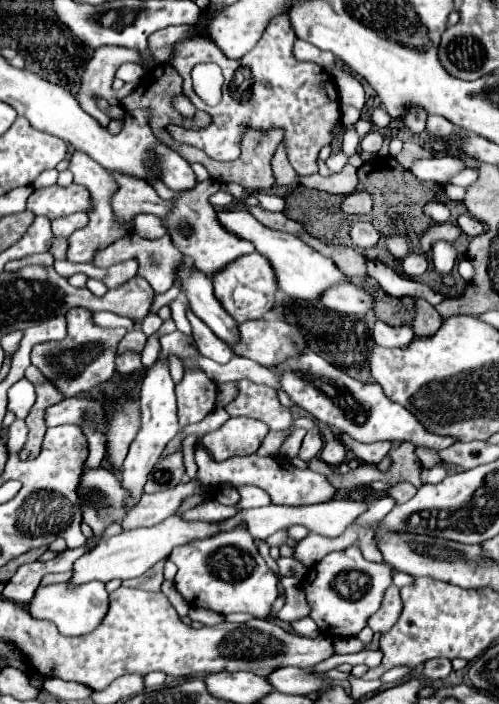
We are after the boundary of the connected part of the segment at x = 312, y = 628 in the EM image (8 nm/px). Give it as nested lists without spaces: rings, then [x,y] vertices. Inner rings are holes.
[[[309,616],[299,618],[299,620],[293,620],[293,622],[291,622],[291,628],[293,628],[293,632],[297,632],[299,636],[307,636],[307,638],[317,638],[317,636],[319,636],[319,630],[317,630],[315,622],[313,622]]]

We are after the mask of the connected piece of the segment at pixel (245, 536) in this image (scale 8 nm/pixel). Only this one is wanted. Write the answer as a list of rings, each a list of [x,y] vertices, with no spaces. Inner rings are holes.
[[[243,524],[205,540],[175,546],[169,560],[177,566],[175,588],[189,606],[207,608],[219,614],[249,612],[261,620],[271,612],[271,604],[277,598],[277,576],[257,552],[255,538]]]

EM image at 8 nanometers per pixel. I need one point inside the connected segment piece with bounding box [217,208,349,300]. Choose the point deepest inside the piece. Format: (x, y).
(301, 272)

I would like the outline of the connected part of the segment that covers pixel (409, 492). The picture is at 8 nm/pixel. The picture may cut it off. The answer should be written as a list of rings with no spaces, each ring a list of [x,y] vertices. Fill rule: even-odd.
[[[399,482],[399,484],[395,484],[391,490],[387,490],[387,494],[395,500],[395,504],[403,504],[403,502],[411,500],[411,498],[415,496],[415,492],[417,492],[417,488],[413,488],[413,486],[407,484],[407,482]]]

